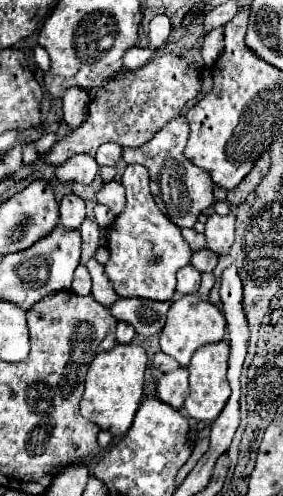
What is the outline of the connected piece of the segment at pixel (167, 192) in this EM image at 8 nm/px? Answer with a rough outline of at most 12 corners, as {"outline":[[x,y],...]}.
{"outline":[[171,119],[143,147],[151,195],[177,227],[193,227],[215,203],[207,171],[183,155],[189,123]]}

